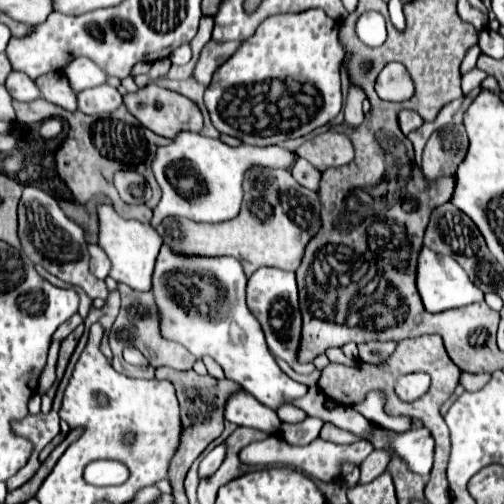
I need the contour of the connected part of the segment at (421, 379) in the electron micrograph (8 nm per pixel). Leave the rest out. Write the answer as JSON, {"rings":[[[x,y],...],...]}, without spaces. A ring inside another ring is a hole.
{"rings":[[[414,371],[414,373],[404,373],[394,381],[396,395],[400,395],[402,401],[416,401],[422,397],[430,387],[430,375],[424,371]]]}

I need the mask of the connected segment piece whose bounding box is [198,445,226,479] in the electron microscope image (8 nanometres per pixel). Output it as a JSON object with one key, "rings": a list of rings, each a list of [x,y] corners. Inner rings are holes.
{"rings":[[[218,445],[218,447],[214,447],[214,449],[202,459],[202,463],[200,463],[200,467],[198,467],[200,479],[212,475],[212,473],[220,467],[220,463],[224,461],[224,451],[226,451],[226,447],[224,447],[224,445]]]}

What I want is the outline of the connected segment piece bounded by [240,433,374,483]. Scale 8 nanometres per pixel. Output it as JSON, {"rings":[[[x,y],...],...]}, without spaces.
{"rings":[[[272,433],[270,437],[266,437],[264,441],[256,441],[250,443],[248,447],[244,447],[240,451],[240,461],[246,465],[257,466],[273,466],[286,465],[286,467],[294,467],[294,469],[302,469],[304,473],[324,481],[324,483],[332,483],[332,481],[342,481],[340,479],[340,469],[344,463],[354,463],[360,465],[370,453],[374,451],[372,443],[366,441],[356,441],[350,445],[338,445],[332,441],[324,441],[324,439],[314,439],[308,445],[290,445],[284,441],[284,437],[280,433]]]}

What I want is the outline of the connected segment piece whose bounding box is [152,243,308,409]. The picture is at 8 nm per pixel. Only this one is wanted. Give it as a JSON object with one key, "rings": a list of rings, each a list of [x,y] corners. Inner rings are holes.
{"rings":[[[164,243],[152,273],[152,295],[160,313],[160,335],[182,343],[194,357],[214,357],[222,365],[226,377],[240,383],[262,405],[278,409],[306,395],[308,387],[290,379],[266,347],[260,323],[246,307],[246,275],[236,257],[182,255],[174,253],[174,249]],[[194,281],[216,281],[220,297],[204,299],[204,291],[194,289]]]}

